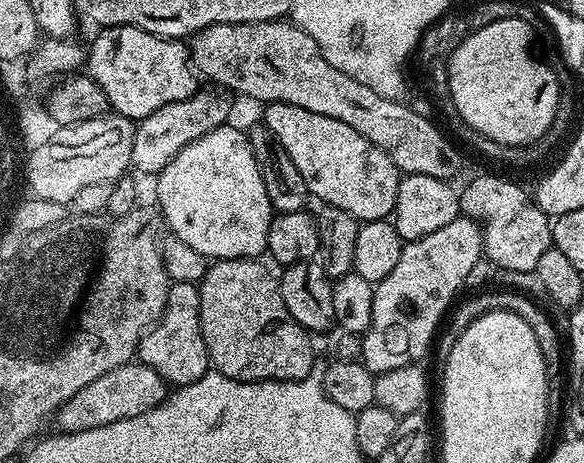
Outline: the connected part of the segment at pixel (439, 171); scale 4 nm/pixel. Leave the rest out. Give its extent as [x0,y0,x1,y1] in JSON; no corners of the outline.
[190,20,460,180]

